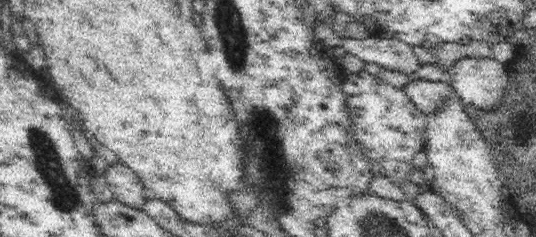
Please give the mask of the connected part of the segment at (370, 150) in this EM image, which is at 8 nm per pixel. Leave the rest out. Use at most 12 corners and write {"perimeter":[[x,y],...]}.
{"perimeter":[[348,75],[344,134],[375,175],[410,186],[429,118],[405,86]]}

